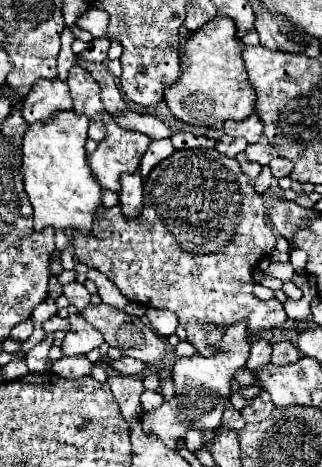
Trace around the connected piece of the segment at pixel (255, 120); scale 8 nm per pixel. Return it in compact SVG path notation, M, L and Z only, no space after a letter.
M257 113L247 117L245 121L225 121L225 133L231 137L243 137L247 143L257 143L263 133L263 121Z

